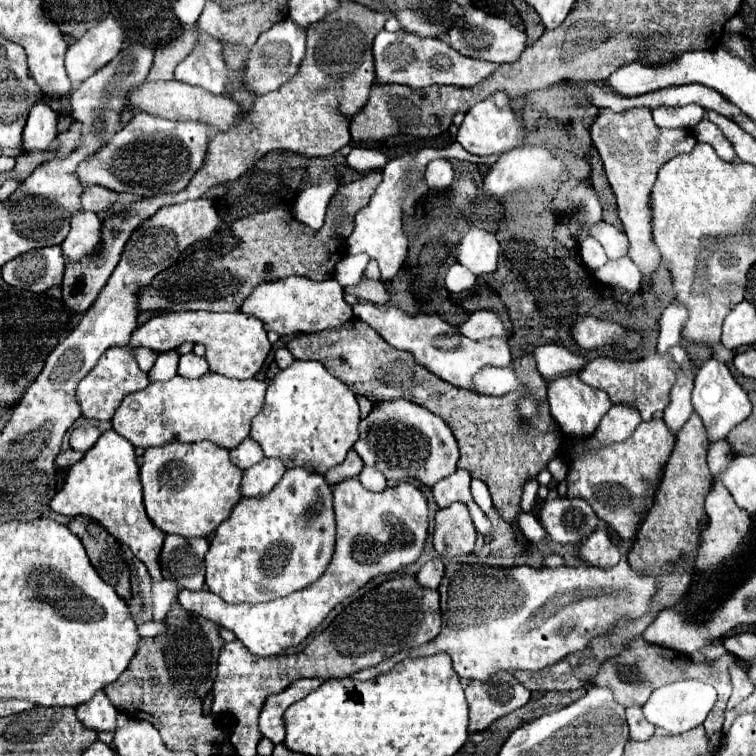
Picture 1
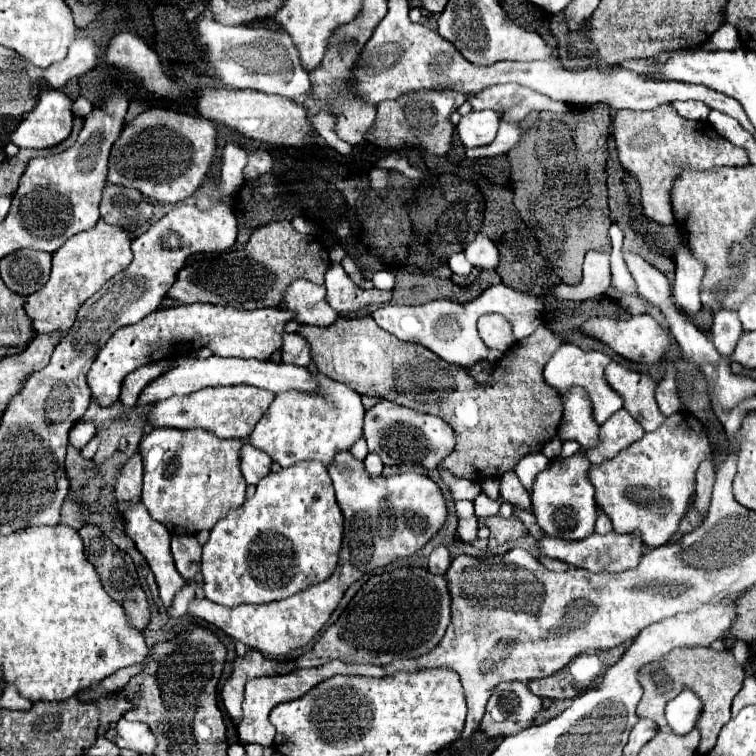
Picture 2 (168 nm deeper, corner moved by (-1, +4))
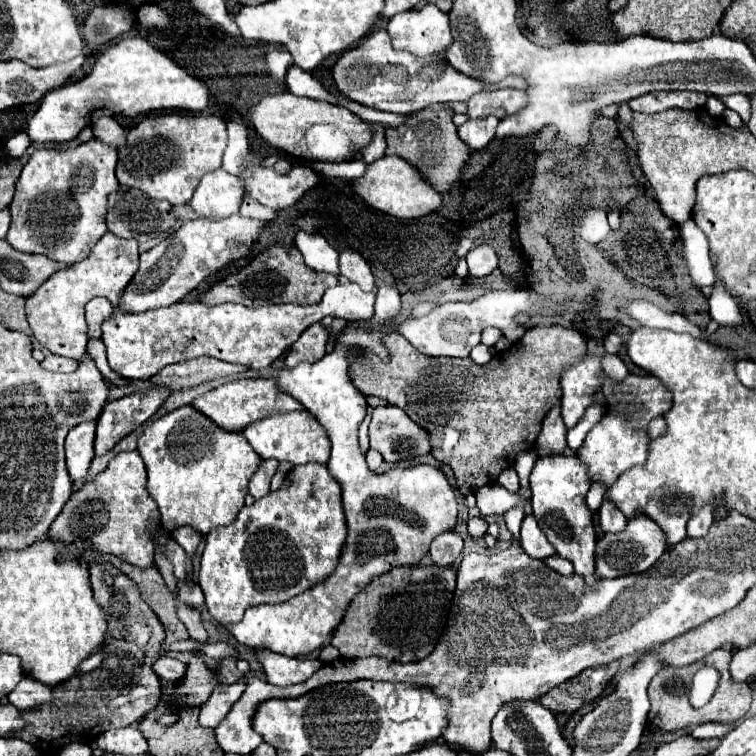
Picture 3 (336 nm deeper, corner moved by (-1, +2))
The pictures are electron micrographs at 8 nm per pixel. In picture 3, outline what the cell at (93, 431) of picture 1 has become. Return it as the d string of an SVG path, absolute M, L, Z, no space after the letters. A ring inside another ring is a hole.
M90 420L74 426L66 436L66 464L72 480L80 480L88 472L94 458L94 432L96 420Z

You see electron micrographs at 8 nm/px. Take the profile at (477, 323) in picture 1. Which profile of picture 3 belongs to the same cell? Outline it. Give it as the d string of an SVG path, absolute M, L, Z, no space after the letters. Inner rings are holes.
M488 326L486 330L482 330L482 344L486 344L486 346L494 346L498 340L502 338L502 332L498 330L498 328L492 328L492 326Z

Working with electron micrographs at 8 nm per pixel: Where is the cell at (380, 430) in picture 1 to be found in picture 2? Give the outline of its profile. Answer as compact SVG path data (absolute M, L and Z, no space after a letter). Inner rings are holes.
M388 400L378 402L366 412L364 438L368 440L368 450L376 452L386 466L420 464L428 470L434 470L440 466L442 458L454 450L454 430L442 418L420 414Z

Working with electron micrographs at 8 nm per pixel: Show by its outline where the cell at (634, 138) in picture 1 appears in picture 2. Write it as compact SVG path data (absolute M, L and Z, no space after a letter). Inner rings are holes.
M662 104L650 112L616 110L614 138L622 166L640 182L640 204L646 218L668 226L676 224L672 212L672 184L682 168L708 170L714 166L748 166L748 152L714 132L710 122L686 120L672 104Z

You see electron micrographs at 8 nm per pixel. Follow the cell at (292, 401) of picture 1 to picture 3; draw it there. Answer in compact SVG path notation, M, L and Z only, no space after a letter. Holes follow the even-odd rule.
M308 410L266 416L246 426L242 434L260 458L274 458L278 462L290 462L294 466L300 466L310 462L326 464L330 456L330 438L326 438L326 430L322 430L322 424Z

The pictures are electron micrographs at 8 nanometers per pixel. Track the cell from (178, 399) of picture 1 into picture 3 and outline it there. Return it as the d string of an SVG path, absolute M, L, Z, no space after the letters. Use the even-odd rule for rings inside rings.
M242 378L242 380L234 380L228 384L216 386L214 390L208 390L206 394L198 396L190 406L228 432L242 432L248 424L252 424L260 418L266 418L274 412L302 410L302 404L298 400L284 394L282 390L276 388L274 382L264 380L264 378Z

